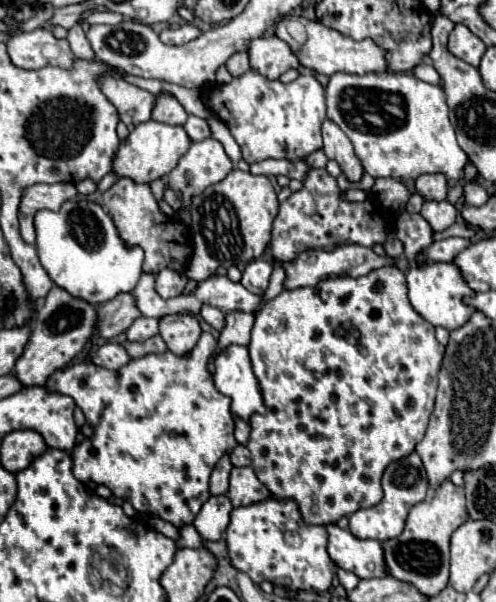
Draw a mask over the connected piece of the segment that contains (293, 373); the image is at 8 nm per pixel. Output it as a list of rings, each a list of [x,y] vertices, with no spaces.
[[[379,267],[373,269],[367,275],[361,277],[337,277],[337,279],[325,279],[317,283],[315,287],[299,287],[293,291],[283,291],[269,303],[265,303],[259,313],[255,315],[255,325],[251,329],[251,343],[249,343],[249,357],[253,365],[253,373],[259,381],[259,389],[265,403],[265,413],[253,413],[249,417],[249,441],[247,449],[251,453],[251,467],[259,481],[267,485],[271,495],[279,501],[295,501],[299,505],[301,517],[307,525],[329,525],[337,523],[343,515],[351,515],[357,509],[373,507],[381,501],[383,489],[381,489],[381,475],[385,467],[391,461],[403,459],[405,455],[411,455],[415,445],[423,439],[427,421],[433,411],[435,403],[435,391],[437,391],[437,373],[443,359],[443,349],[439,341],[435,339],[435,327],[425,321],[409,303],[407,299],[407,283],[405,273],[399,267]]]

